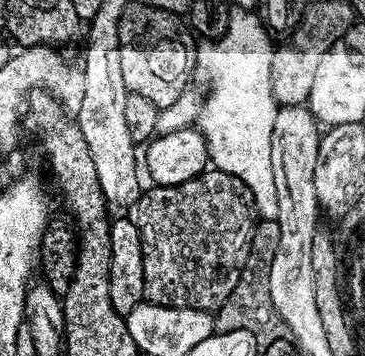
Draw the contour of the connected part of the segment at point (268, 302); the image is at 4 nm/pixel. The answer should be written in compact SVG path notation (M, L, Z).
M261 218L253 229L251 248L247 252L247 260L243 264L243 272L239 276L239 284L231 288L231 296L223 300L223 304L215 312L214 328L216 333L235 332L237 330L269 330L273 322L278 321L275 299L269 291L271 280L271 260L275 260L275 252L279 252L279 224L276 219Z

